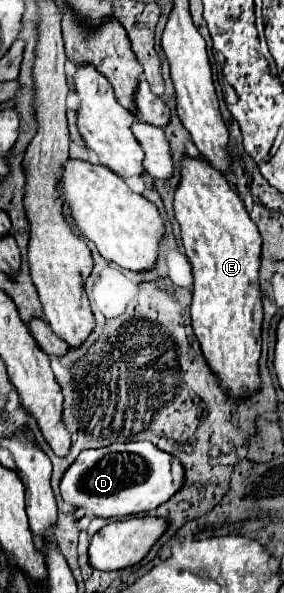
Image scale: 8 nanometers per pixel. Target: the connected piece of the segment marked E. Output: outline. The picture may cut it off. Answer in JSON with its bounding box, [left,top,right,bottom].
[174,156,262,396]

